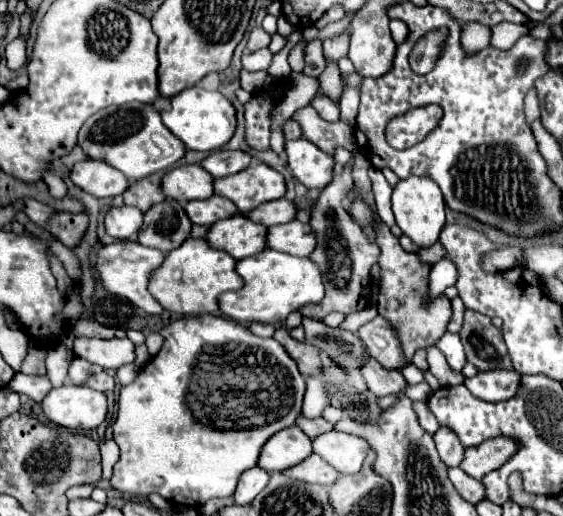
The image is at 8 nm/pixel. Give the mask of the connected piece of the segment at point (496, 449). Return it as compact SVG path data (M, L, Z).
M487 440L475 448L467 448L459 468L471 478L481 480L487 472L499 468L499 464L503 464L511 452L515 452L515 444L511 444L511 440Z

